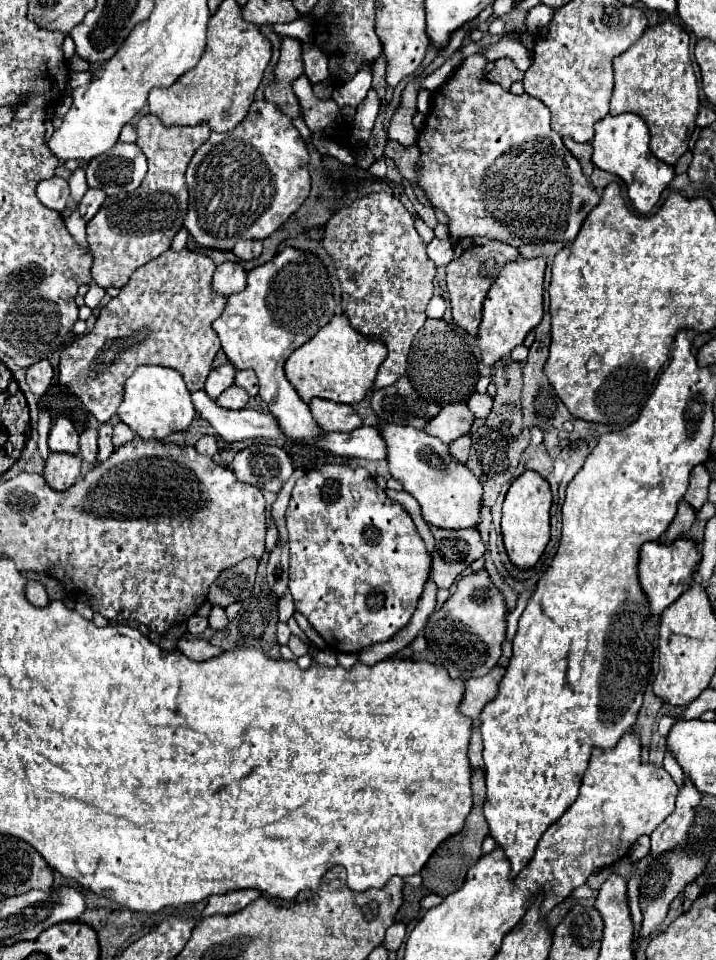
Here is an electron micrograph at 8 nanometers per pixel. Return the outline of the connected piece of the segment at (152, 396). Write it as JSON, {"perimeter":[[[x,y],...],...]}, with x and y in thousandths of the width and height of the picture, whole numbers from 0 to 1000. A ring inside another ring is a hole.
{"perimeter":[[[200,380],[175,399],[175,416],[163,426],[163,432],[200,457],[230,457],[247,449],[256,449],[272,436],[272,424],[267,420],[267,407],[250,386],[219,380]]]}

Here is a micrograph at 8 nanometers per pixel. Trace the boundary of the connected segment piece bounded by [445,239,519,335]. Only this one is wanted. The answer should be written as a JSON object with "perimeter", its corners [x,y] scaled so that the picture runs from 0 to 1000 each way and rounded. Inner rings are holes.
{"perimeter":[[[644,249],[635,255],[633,272],[622,278],[624,282],[624,303],[630,314],[630,326],[633,334],[649,343],[655,349],[666,347],[666,341],[672,336],[672,322],[675,311],[683,303],[683,299],[691,295],[697,284],[708,274],[716,270],[725,270],[725,261],[708,253],[691,253],[683,249],[669,249],[669,255],[661,249]]]}

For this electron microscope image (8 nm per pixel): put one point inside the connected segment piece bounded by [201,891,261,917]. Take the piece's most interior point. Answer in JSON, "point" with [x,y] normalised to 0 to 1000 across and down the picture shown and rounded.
{"point":[313,942]}

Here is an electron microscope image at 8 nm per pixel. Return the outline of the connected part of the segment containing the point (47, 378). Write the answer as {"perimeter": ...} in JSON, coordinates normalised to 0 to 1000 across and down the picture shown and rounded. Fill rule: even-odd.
{"perimeter":[[[60,374],[57,378],[49,378],[38,386],[38,401],[49,414],[57,414],[66,409],[71,395],[74,395],[74,382],[68,380],[66,374]]]}

